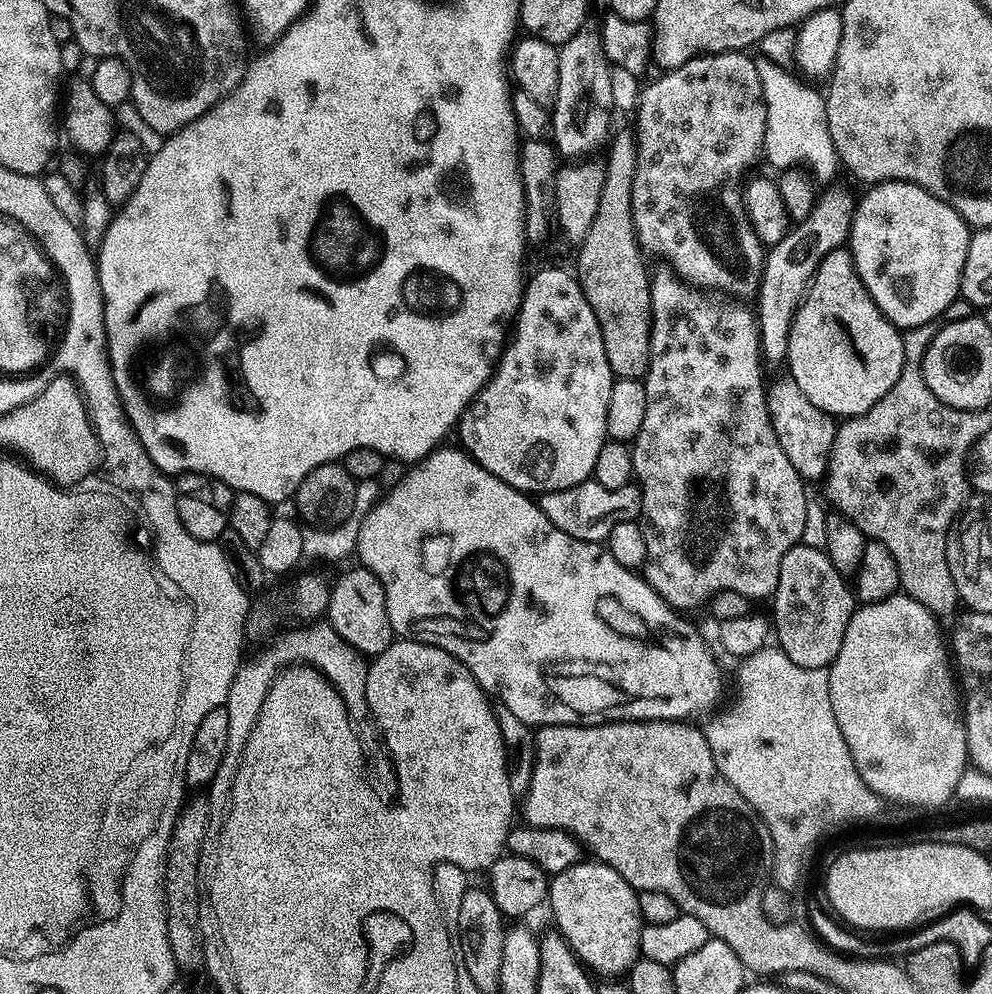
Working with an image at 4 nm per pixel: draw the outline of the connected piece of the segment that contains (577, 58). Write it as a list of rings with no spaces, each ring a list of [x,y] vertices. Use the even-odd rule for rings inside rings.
[[[585,26],[574,34],[566,43],[558,48],[558,94],[555,104],[550,108],[552,114],[551,143],[557,153],[564,158],[580,158],[590,154],[605,137],[609,137],[608,123],[612,120],[614,109],[610,98],[610,65],[608,56],[604,53],[604,43],[600,37],[599,27]]]

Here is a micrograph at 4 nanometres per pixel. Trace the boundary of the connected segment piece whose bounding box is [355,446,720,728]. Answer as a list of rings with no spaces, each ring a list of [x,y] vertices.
[[[445,446],[437,447],[435,450],[428,453],[423,460],[415,461],[411,465],[412,468],[392,489],[385,491],[380,499],[373,504],[369,512],[363,513],[360,517],[360,529],[358,530],[358,538],[356,539],[355,555],[360,556],[359,563],[371,570],[382,582],[384,593],[386,594],[386,610],[390,614],[390,626],[393,633],[397,637],[406,640],[417,640],[423,644],[430,646],[438,646],[442,650],[446,650],[446,654],[450,654],[454,658],[458,658],[458,662],[462,662],[466,666],[466,670],[470,670],[470,674],[474,674],[474,678],[480,684],[480,687],[488,693],[493,701],[498,702],[502,707],[510,710],[515,717],[520,718],[522,722],[535,726],[536,728],[545,728],[547,724],[611,724],[614,720],[678,720],[681,722],[692,718],[695,712],[700,712],[703,708],[708,708],[720,696],[720,668],[716,665],[714,657],[708,653],[708,648],[704,645],[702,637],[696,633],[696,628],[692,624],[687,624],[683,620],[681,613],[668,605],[665,600],[652,587],[643,575],[637,574],[633,569],[627,568],[625,565],[619,565],[614,560],[612,554],[608,552],[603,543],[595,544],[594,542],[586,542],[574,538],[570,534],[558,530],[558,526],[554,526],[554,522],[550,522],[550,518],[546,518],[546,514],[542,514],[539,503],[529,493],[520,492],[514,486],[510,486],[506,482],[502,482],[502,478],[498,478],[494,474],[490,474],[490,470],[486,470],[477,462],[473,456],[468,455],[463,447],[455,446],[456,448],[444,448]]]

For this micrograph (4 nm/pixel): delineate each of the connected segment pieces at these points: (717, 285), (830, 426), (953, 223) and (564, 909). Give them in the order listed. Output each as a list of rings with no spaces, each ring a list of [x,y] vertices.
[[[733,50],[730,52],[714,52],[711,54],[701,54],[699,56],[695,56],[693,60],[688,60],[681,66],[680,68],[674,68],[668,71],[665,71],[664,76],[660,76],[657,78],[653,84],[645,83],[643,85],[641,94],[640,94],[640,103],[636,105],[634,109],[634,117],[636,116],[636,128],[634,127],[634,135],[636,137],[636,169],[633,174],[633,182],[632,182],[632,218],[634,220],[634,226],[636,227],[636,242],[640,245],[641,249],[649,257],[652,256],[661,256],[662,259],[665,260],[666,263],[669,264],[671,271],[675,273],[680,280],[682,280],[685,284],[691,286],[696,290],[708,290],[704,288],[713,288],[713,293],[723,294],[728,298],[735,298],[740,302],[747,302],[746,300],[750,299],[751,301],[753,297],[759,293],[760,290],[760,281],[764,278],[764,257],[766,255],[765,245],[761,244],[760,239],[758,238],[758,234],[754,230],[754,226],[750,222],[750,218],[748,217],[748,207],[745,204],[745,180],[749,175],[748,171],[751,170],[752,167],[756,164],[756,159],[759,161],[761,159],[762,153],[764,151],[764,135],[766,134],[766,126],[768,125],[768,115],[766,114],[766,105],[764,104],[764,95],[762,94],[762,82],[758,78],[758,70],[756,69],[756,60],[753,57],[748,57],[749,53],[744,50]]]
[[[784,374],[781,380],[769,383],[766,388],[768,415],[772,422],[773,434],[786,458],[790,458],[790,466],[798,470],[798,474],[805,482],[819,481],[825,475],[827,457],[832,448],[838,427],[833,417],[818,410],[802,390],[798,390],[798,382],[794,382],[791,375]]]
[[[885,180],[883,184],[874,184],[867,189],[865,196],[861,195],[856,201],[856,213],[852,219],[852,235],[850,237],[850,251],[852,253],[852,263],[856,265],[856,272],[862,278],[870,298],[882,310],[882,314],[891,324],[895,324],[901,330],[917,328],[923,324],[930,324],[939,321],[944,315],[944,311],[954,303],[957,303],[960,296],[960,283],[962,282],[962,266],[966,266],[966,250],[970,246],[970,226],[950,205],[934,198],[922,186],[911,184],[905,180]]]
[[[588,858],[579,864],[570,866],[566,870],[555,873],[548,886],[547,903],[552,904],[552,916],[556,919],[555,927],[562,937],[563,943],[574,953],[577,960],[585,969],[593,973],[601,972],[604,978],[616,978],[619,974],[627,973],[632,963],[640,956],[640,898],[637,889],[631,888],[608,864],[602,864],[595,859]]]

